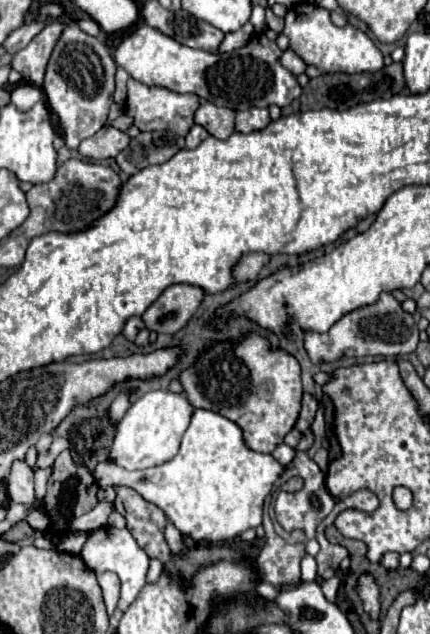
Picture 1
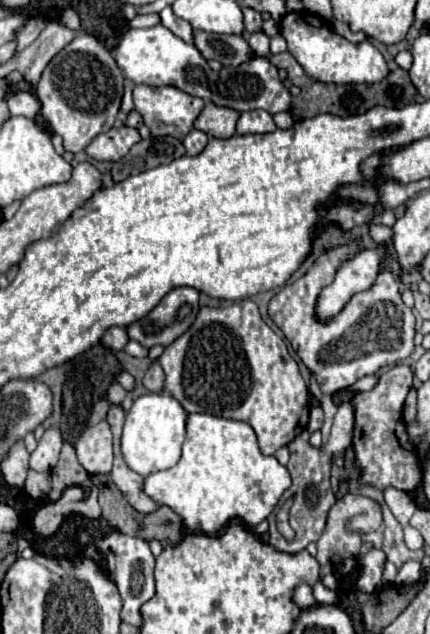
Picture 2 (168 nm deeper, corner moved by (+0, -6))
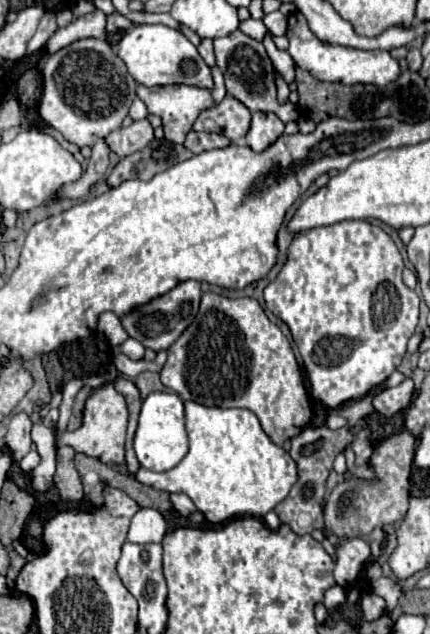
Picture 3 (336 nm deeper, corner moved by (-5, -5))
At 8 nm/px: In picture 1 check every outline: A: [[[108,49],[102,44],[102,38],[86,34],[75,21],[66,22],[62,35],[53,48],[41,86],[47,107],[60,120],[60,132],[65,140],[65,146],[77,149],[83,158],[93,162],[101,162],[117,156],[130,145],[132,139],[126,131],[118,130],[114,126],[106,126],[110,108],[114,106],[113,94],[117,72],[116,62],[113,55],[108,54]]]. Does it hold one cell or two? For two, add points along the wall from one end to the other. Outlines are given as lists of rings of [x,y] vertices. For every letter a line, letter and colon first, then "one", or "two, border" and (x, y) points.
A: two, border (105, 125), (92, 135), (86, 137), (77, 148)

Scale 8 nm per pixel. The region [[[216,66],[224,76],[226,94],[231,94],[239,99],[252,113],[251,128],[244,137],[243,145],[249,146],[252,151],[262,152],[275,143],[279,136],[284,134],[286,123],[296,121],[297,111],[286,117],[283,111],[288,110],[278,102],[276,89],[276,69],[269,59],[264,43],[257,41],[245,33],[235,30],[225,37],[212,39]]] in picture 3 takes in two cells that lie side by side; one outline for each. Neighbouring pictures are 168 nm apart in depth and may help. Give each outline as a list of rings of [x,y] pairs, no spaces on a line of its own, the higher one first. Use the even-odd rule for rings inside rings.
[[[235,30],[225,37],[212,39],[216,66],[224,76],[226,94],[231,94],[235,99],[239,99],[251,113],[257,111],[275,113],[280,116],[284,123],[290,120],[296,121],[297,111],[291,116],[286,117],[283,111],[288,110],[287,106],[282,106],[278,102],[278,92],[276,89],[276,69],[273,62],[269,59],[265,50],[264,43],[257,41],[245,33]]]
[[[257,111],[252,114],[251,128],[242,143],[252,151],[265,151],[284,134],[285,127],[284,121],[275,113]]]

